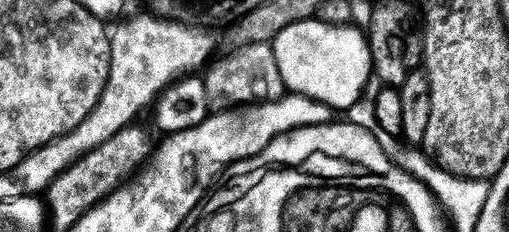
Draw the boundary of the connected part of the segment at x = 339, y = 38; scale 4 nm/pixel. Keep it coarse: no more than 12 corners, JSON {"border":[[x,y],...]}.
{"border":[[312,19],[272,43],[290,93],[353,108],[374,79],[357,26]]}

